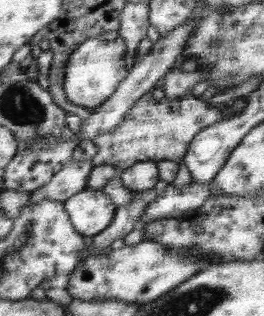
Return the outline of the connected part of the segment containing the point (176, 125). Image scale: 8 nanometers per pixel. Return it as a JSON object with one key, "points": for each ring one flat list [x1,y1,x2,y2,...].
{"points":[[152,91,142,96,124,117,124,120,112,131,94,138,92,145,96,147,96,155,90,157,94,166,113,166,123,172,140,162,160,160,183,160,188,147,202,129,226,121,238,115,233,113,231,105,225,108,210,108,206,98,193,95,178,99,166,97,158,101,152,97]]}

